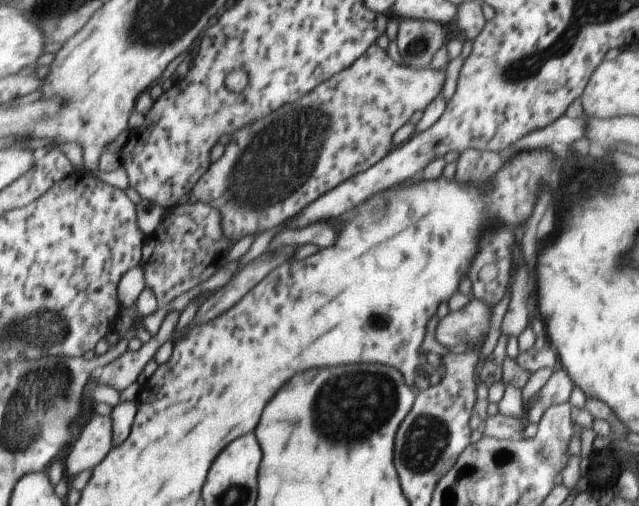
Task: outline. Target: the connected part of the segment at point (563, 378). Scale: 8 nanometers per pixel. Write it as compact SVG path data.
M562 366L557 367L540 389L535 404L529 408L530 423L539 424L545 411L550 407L568 402L572 389L574 389L574 382L568 372Z

